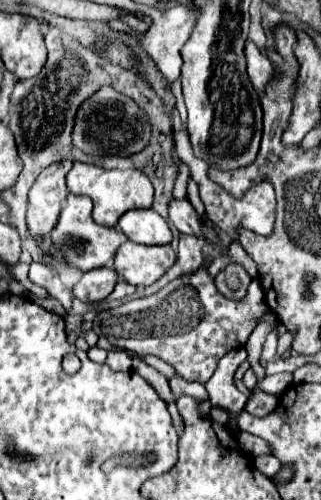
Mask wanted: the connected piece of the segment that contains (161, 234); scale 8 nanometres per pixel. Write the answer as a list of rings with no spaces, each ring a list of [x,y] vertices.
[[[130,209],[120,217],[118,227],[134,243],[166,245],[172,241],[168,223],[154,209]]]

